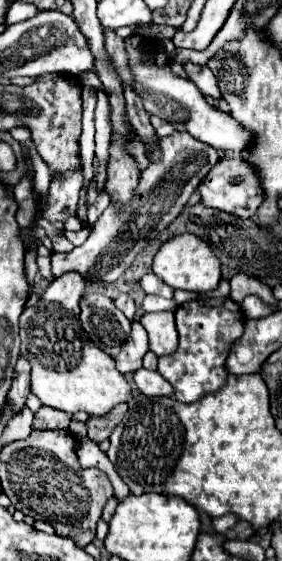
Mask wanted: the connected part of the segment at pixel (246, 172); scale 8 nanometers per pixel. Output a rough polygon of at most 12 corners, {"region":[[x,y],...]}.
{"region":[[224,156],[198,184],[204,206],[256,216],[266,198],[256,168]]}

